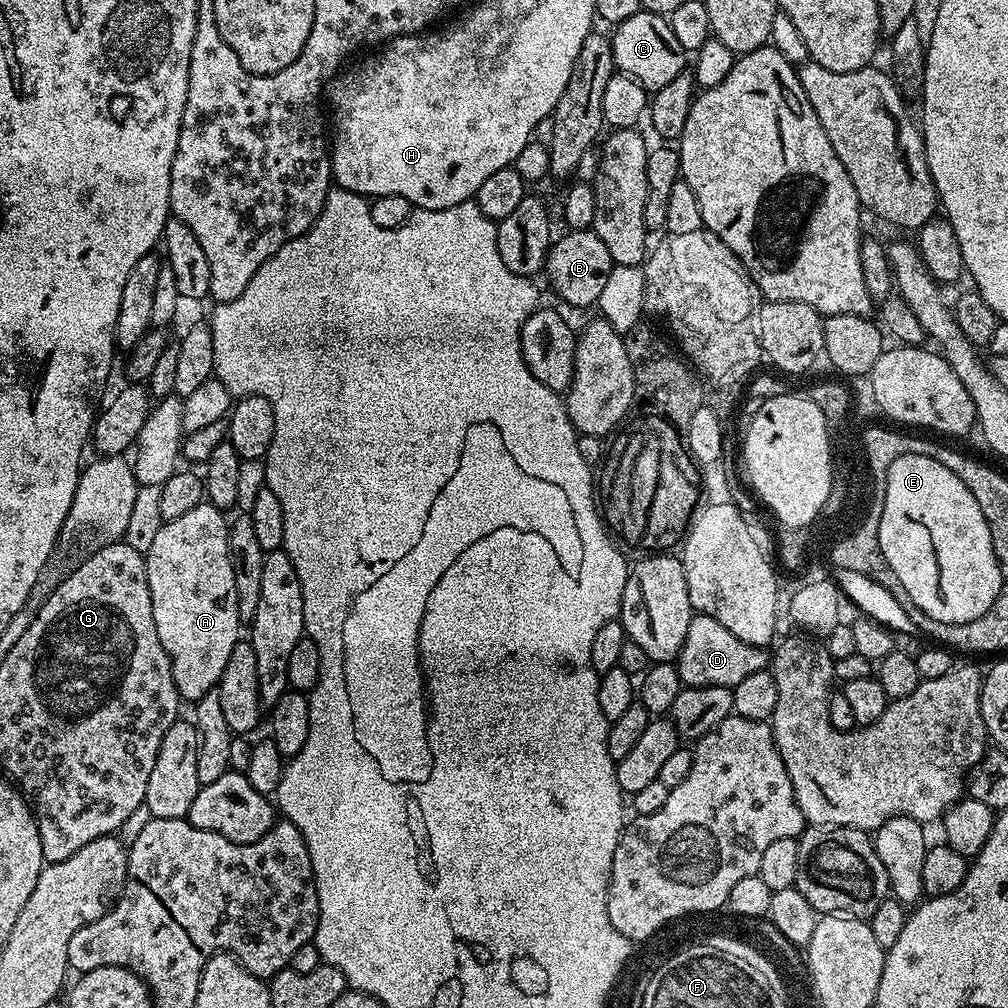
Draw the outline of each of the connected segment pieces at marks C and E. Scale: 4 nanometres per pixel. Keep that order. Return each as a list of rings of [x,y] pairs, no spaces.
[[[641,10],[626,18],[621,24],[615,25],[611,33],[612,53],[616,63],[615,71],[624,72],[634,78],[649,93],[657,92],[662,86],[667,86],[678,78],[680,72],[685,71],[686,53],[679,44],[674,30],[670,30],[667,19],[659,12]]]
[[[922,454],[899,456],[889,468],[886,488],[888,497],[886,498],[884,529],[880,541],[884,544],[886,562],[890,562],[890,570],[894,570],[894,575],[902,581],[906,594],[910,594],[910,602],[914,602],[914,606],[918,606],[918,610],[922,610],[922,614],[947,624],[965,624],[974,622],[974,618],[982,618],[982,614],[986,614],[986,610],[990,610],[990,606],[994,606],[994,598],[998,598],[1001,586],[1006,583],[1006,576],[998,566],[998,558],[994,554],[994,542],[990,538],[990,526],[986,526],[986,518],[982,518],[982,510],[978,510],[978,502],[974,502],[974,494],[970,494],[970,490],[964,485],[962,478],[958,478],[958,474],[946,470],[946,466],[942,466],[942,462],[934,462],[934,458],[926,458]]]

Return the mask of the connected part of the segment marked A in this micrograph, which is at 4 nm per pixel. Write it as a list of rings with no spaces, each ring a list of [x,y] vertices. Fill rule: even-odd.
[[[201,502],[182,518],[161,523],[146,547],[146,578],[158,638],[172,663],[181,701],[195,702],[213,691],[226,670],[230,650],[242,638],[234,570],[228,553],[225,513]]]

